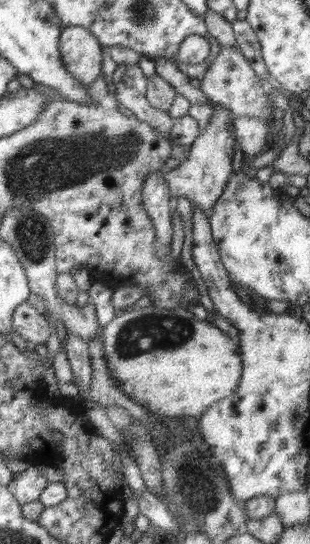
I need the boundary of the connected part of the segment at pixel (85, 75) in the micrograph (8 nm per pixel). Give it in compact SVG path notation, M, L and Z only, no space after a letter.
M79 26L65 28L60 37L61 57L67 71L85 87L101 73L99 44L92 32Z

